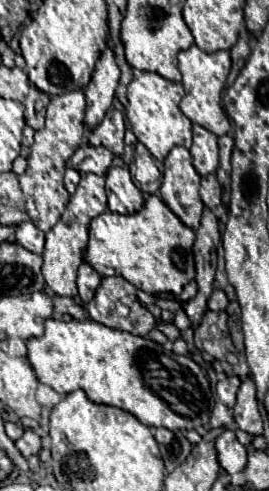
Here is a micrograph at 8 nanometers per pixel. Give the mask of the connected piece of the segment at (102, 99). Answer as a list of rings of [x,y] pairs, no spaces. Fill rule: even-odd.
[[[109,47],[101,51],[99,61],[95,63],[95,71],[91,75],[91,81],[85,91],[87,99],[87,113],[85,113],[85,125],[93,129],[99,125],[105,117],[105,111],[111,107],[115,99],[115,89],[119,83],[119,67],[115,63],[115,55]]]

